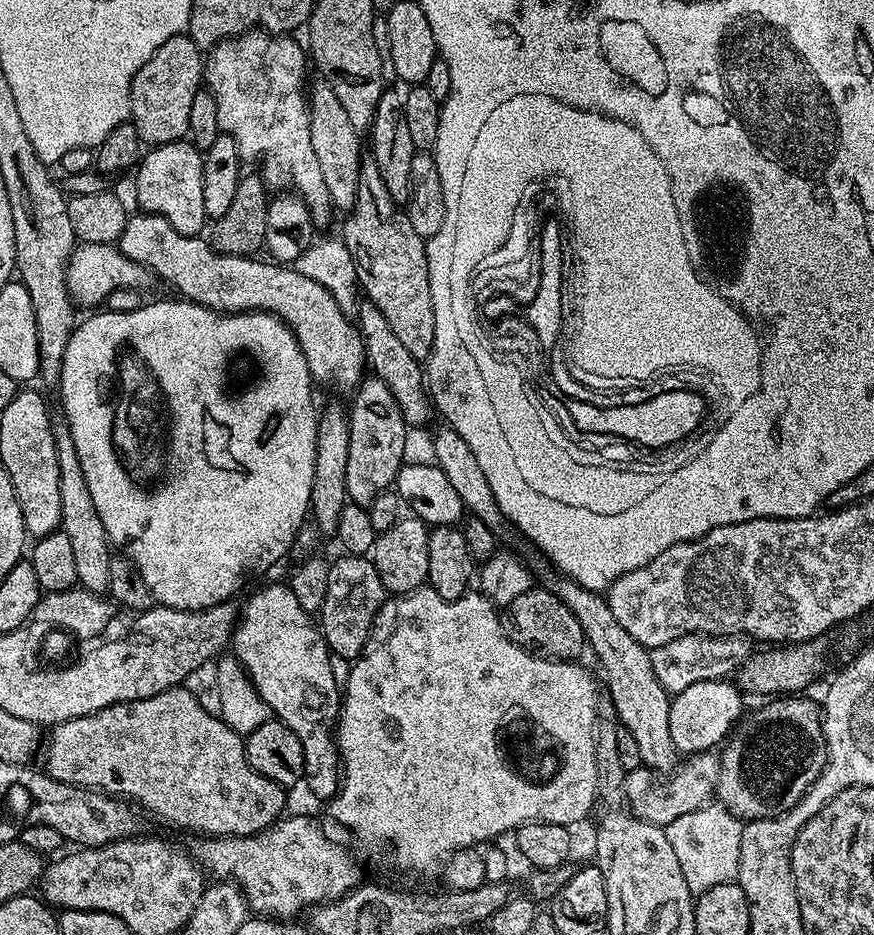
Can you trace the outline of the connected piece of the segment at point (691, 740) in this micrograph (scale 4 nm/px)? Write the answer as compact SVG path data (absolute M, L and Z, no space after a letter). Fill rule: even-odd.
M728 678L694 682L694 686L675 693L671 697L670 738L674 738L677 753L707 752L723 745L745 711L743 699L739 687Z

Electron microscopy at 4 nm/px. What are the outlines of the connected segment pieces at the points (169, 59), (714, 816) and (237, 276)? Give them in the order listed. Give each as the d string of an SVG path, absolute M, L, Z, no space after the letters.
M185 34L170 38L170 42L162 42L150 62L138 70L132 83L130 122L145 145L169 144L188 136L190 105L194 103L194 94L202 88L204 61L202 49Z
M712 802L705 807L672 820L663 827L668 841L680 862L682 874L693 894L710 890L716 885L731 883L740 870L741 830L743 821L722 804Z
M147 214L129 215L128 225L124 227L118 247L126 254L126 258L138 262L143 268L151 269L159 279L161 276L166 283L173 284L180 291L177 293L183 299L191 300L194 304L212 308L221 314L271 312L273 316L283 320L296 335L298 346L306 358L312 379L317 385L337 384L340 388L352 390L359 385L365 375L364 340L360 337L359 327L353 321L352 324L348 321L349 313L341 308L330 289L302 275L295 267L281 266L267 259L264 261L251 256L227 256L216 251L207 239L178 234L178 230L174 230L174 226L166 222L166 218Z

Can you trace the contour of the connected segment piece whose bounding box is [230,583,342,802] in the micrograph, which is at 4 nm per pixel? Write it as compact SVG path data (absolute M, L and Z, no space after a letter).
M287 583L272 584L269 588L264 588L261 592L256 593L246 604L246 608L242 610L242 619L237 623L236 631L232 637L230 645L231 651L234 653L240 665L243 666L248 677L252 680L252 684L258 690L258 694L268 703L268 711L275 719L282 721L286 726L290 726L290 730L294 730L298 734L298 738L302 742L302 750L304 751L304 780L308 788L317 796L321 802L327 801L336 795L342 783L342 761L338 751L338 745L334 739L333 733L328 733L328 727L337 723L340 715L340 706L342 703L342 684L334 674L332 669L333 653L328 647L328 643L324 640L324 633L318 627L317 621L307 612L307 610L298 602L298 598L294 598L291 587Z

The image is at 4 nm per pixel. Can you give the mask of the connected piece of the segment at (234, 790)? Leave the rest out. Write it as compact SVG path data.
M188 686L168 688L145 700L111 704L89 716L55 725L51 732L52 742L46 746L48 775L80 788L119 793L132 802L138 800L160 817L198 828L199 833L254 836L285 815L285 789L249 766L241 733L225 724L217 713L209 712L201 697L197 693L195 696Z

